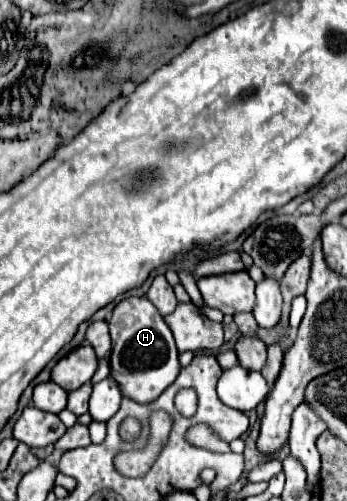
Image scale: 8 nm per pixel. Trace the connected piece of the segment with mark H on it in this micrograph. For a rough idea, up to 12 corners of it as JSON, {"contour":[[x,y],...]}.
{"contour":[[143,298],[109,320],[111,378],[149,404],[177,378],[171,328]]}

